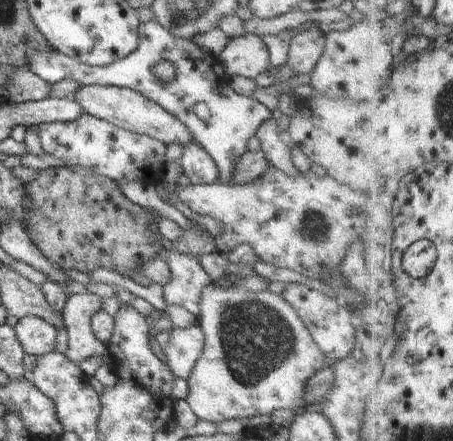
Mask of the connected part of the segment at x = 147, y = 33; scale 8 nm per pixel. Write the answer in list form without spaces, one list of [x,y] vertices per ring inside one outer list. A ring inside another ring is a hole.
[[[154,20],[144,23],[139,22],[139,48],[124,59],[115,61],[109,66],[92,67],[54,50],[48,51],[48,53],[32,52],[28,57],[28,67],[49,85],[68,78],[80,81],[80,86],[111,85],[130,88],[147,97],[150,101],[157,103],[177,120],[180,120],[189,129],[194,141],[198,142],[202,149],[214,159],[219,169],[220,183],[222,184],[234,184],[235,163],[247,151],[248,139],[255,135],[262,123],[272,118],[272,112],[264,104],[258,102],[254,97],[243,96],[232,89],[230,83],[233,77],[226,73],[217,56],[202,50],[192,40],[173,36]],[[162,61],[170,62],[176,70],[175,76],[166,83],[159,80],[153,70],[153,67]]]

